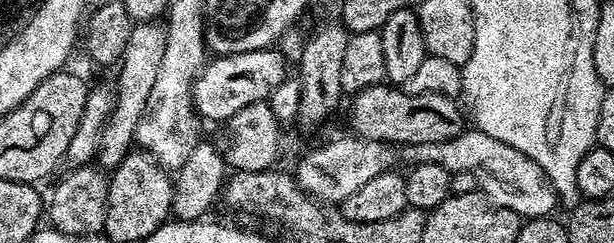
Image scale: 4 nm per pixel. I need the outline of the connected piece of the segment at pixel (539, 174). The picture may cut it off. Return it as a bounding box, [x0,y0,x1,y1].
[406,129,557,219]

